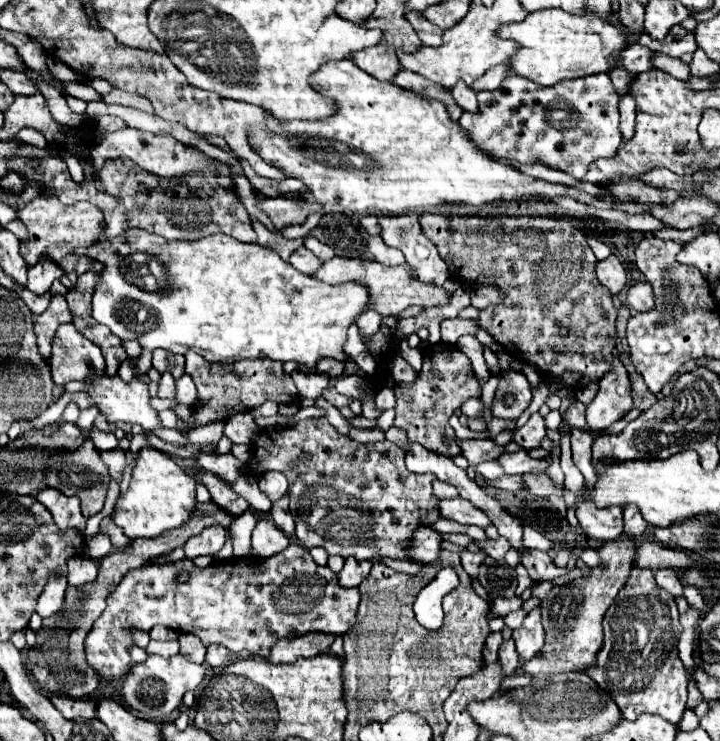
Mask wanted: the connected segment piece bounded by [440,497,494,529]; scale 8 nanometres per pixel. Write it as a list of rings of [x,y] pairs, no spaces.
[[[462,497],[440,501],[440,515],[446,519],[452,519],[456,523],[462,523],[462,525],[478,525],[480,529],[494,525],[482,509],[474,507],[470,501],[466,501]]]

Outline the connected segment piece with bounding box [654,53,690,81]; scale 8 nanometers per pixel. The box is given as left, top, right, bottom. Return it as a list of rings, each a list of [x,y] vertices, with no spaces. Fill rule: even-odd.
[[[654,55],[654,67],[674,75],[676,79],[688,79],[690,77],[690,65],[684,63],[682,59],[676,59],[676,57],[666,57],[666,55]]]

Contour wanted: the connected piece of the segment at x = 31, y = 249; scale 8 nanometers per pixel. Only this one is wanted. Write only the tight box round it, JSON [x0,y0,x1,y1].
[18,195,104,275]

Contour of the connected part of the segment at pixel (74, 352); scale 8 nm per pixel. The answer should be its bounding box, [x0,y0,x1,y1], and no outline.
[50,323,106,387]

